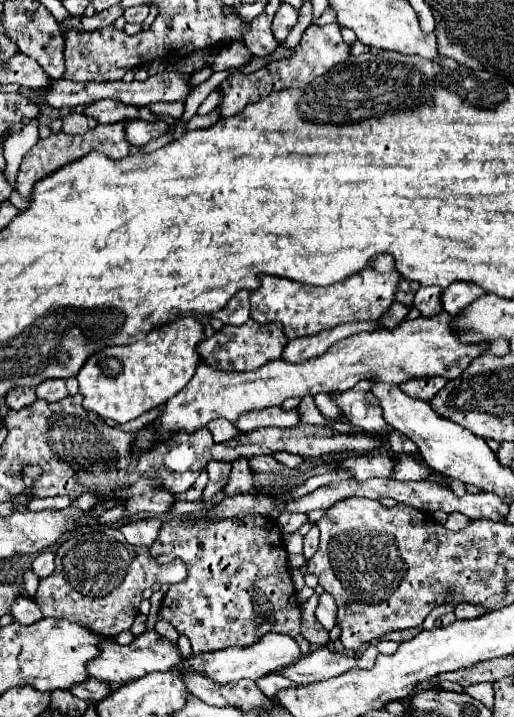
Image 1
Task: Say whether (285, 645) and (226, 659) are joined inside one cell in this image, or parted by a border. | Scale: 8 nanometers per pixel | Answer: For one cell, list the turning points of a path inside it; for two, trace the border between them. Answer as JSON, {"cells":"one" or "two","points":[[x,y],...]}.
{"cells":"one","points":[[255,655]]}

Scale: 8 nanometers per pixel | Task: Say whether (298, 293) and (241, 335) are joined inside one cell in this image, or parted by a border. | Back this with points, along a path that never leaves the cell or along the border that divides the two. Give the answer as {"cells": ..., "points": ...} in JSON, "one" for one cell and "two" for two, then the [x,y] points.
{"cells":"two","points":[[250,319],[253,319],[253,321],[256,321],[261,325],[280,324],[284,331],[284,334],[286,335],[286,338],[288,338],[289,341]]}

